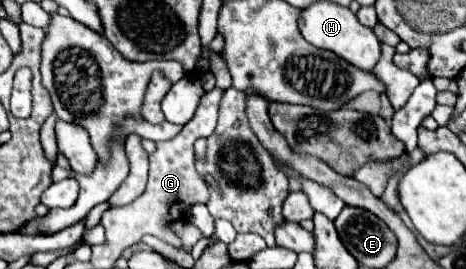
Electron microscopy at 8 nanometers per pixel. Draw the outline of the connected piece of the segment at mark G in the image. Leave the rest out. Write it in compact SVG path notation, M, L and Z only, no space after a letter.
M215 87L211 91L207 91L203 97L201 97L201 103L195 111L195 117L181 129L181 133L171 139L171 141L163 141L163 143L157 143L157 151L153 155L149 155L149 161L151 161L151 167L149 167L149 183L147 183L147 189L143 195L139 195L133 203L129 205L123 205L123 207L109 207L101 221L103 221L103 227L105 227L105 233L109 233L111 237L117 237L119 235L119 241L113 241L113 243L119 243L119 253L133 245L133 243L139 243L143 235L151 233L151 235L157 235L159 239L171 243L171 245L179 245L181 241L175 237L175 233L169 229L169 223L185 217L185 211L193 205L193 203L207 203L209 199L209 191L207 191L207 185L203 181L203 177L195 171L195 159L193 159L193 143L197 137L209 137L217 125L217 109L219 109L219 101L223 97L223 89Z

